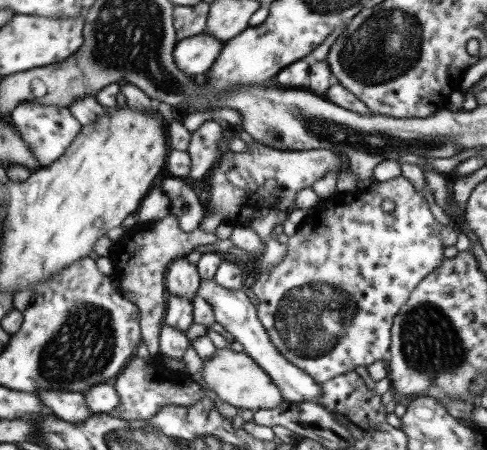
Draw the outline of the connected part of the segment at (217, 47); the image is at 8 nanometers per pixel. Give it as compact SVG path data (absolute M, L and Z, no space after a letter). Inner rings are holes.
M207 32L177 42L173 57L176 66L192 77L202 77L217 60L226 42Z

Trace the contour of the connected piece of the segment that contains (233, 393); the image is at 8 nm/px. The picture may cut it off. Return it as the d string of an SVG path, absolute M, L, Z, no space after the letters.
M229 346L216 349L211 358L203 359L202 380L208 393L215 399L227 402L236 408L256 411L260 408L274 408L284 401L280 390L274 385L266 371L246 353L232 351Z

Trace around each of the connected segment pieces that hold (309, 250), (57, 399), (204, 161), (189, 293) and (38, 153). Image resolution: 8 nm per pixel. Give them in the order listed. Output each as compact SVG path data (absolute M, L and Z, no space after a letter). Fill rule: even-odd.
M404 175L391 178L390 180L379 182L376 188L370 190L352 190L351 192L340 193L338 191L331 194L330 197L319 197L319 201L310 208L308 215L299 226L293 236L289 236L286 244L286 256L268 272L260 272L258 281L254 282L252 290L254 295L260 300L257 307L257 316L260 323L269 334L273 345L300 370L304 370L313 381L320 384L330 381L340 374L359 370L363 373L364 368L370 366L373 362L387 357L391 345L391 327L398 312L402 309L405 302L410 299L410 294L416 289L428 274L432 274L438 266L444 262L444 244L442 244L441 230L443 225L436 221L432 211L428 206L428 201L417 192L416 187ZM384 200L392 200L395 208L391 213L385 213L382 209Z
M38 391L36 394L55 416L66 422L82 422L92 415L80 392Z
M216 120L203 122L200 128L191 134L187 150L191 156L191 171L186 178L190 183L198 185L199 180L202 180L221 158L222 151L218 142L223 140L223 132L220 122Z
M180 257L168 266L165 274L166 289L170 295L193 300L200 288L201 278L196 265Z
M28 101L21 102L8 116L8 120L21 132L34 156L39 160L41 167L47 167L55 160L58 160L83 127L83 124L80 124L72 116L68 107L46 106Z

